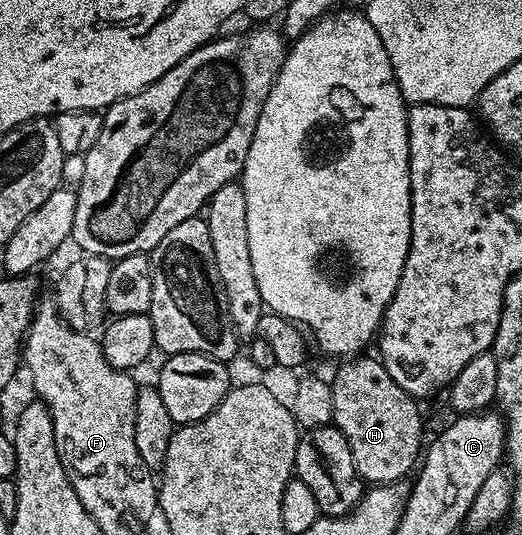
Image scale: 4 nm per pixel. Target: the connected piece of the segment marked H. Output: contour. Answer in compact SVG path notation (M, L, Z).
M354 356L346 362L338 371L335 372L334 378L330 382L330 391L332 392L332 412L334 413L333 425L342 433L344 440L348 440L348 448L352 448L352 464L356 464L356 472L363 483L373 484L376 486L388 486L391 484L401 483L401 478L406 473L413 471L419 465L420 455L424 450L424 438L422 442L422 414L418 411L419 403L408 392L404 392L404 388L400 388L400 384L396 384L396 380L392 380L392 376L388 376L388 368L384 368L384 364L377 357L366 358L367 356Z

